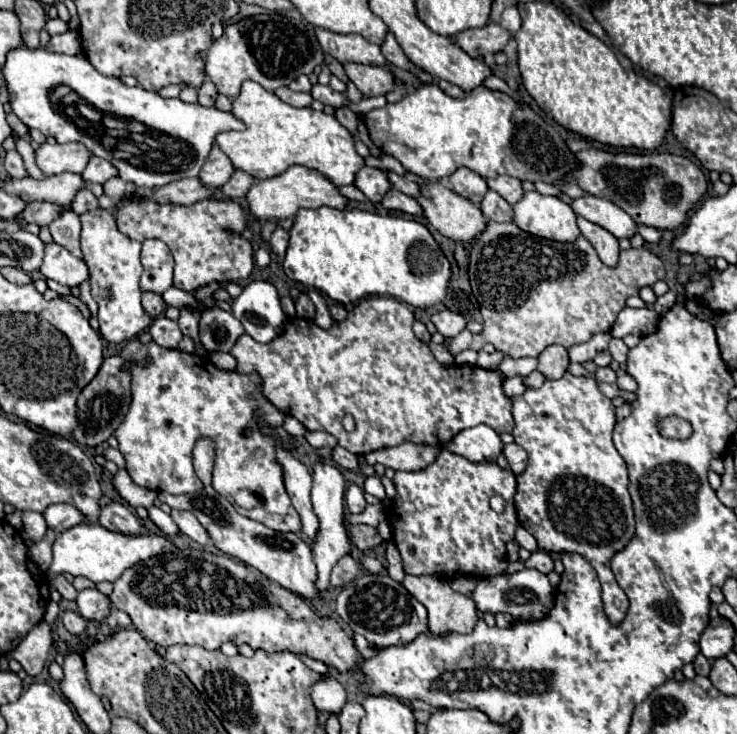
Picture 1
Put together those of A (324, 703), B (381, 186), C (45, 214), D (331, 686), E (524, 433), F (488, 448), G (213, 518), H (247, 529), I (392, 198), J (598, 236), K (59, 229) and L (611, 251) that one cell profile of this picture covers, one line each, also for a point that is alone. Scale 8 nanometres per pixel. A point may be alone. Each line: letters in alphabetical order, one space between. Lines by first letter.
A D
B
C
E
F
G H
I
J L
K

